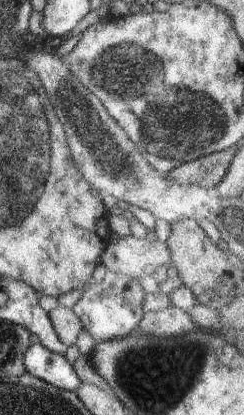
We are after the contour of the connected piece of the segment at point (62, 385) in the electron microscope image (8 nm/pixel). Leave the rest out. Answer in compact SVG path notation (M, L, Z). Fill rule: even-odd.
M32 344L25 352L23 363L28 374L60 390L75 393L81 384L65 355L52 352L43 344Z

